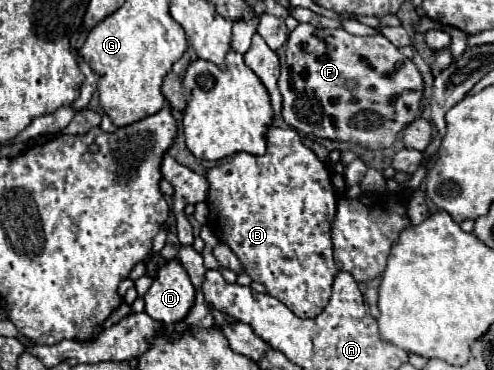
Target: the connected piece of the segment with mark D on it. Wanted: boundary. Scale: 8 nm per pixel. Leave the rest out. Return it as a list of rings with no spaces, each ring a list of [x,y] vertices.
[[[175,260],[157,270],[157,278],[145,294],[145,312],[163,324],[181,322],[195,302],[195,286],[189,274]]]

